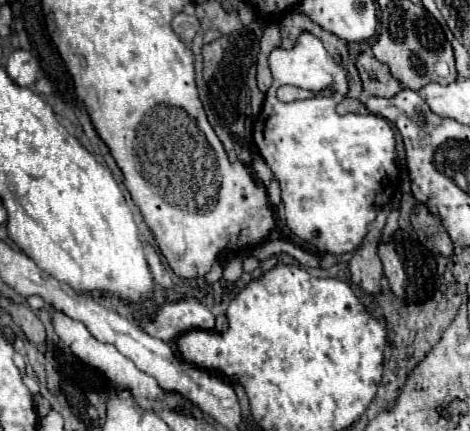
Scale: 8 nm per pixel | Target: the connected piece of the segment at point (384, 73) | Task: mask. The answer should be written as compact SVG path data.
M358 54L354 64L362 78L362 86L368 94L378 98L394 98L402 90L402 86L390 76L388 68L382 62L378 62L372 54Z

